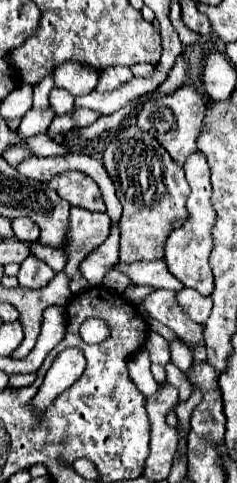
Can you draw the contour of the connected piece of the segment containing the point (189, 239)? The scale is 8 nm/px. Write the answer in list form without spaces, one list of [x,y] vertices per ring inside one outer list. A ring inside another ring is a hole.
[[[195,152],[193,156],[187,158],[185,168],[185,176],[187,182],[191,186],[191,194],[187,198],[187,212],[189,218],[187,222],[173,230],[171,236],[167,238],[167,246],[165,246],[165,264],[169,268],[169,272],[181,280],[183,286],[189,286],[193,290],[197,290],[203,296],[209,296],[213,292],[213,274],[211,274],[211,266],[209,266],[209,254],[213,248],[213,226],[215,226],[215,210],[211,204],[211,182],[209,182],[209,166],[207,160],[203,160],[203,154]]]

